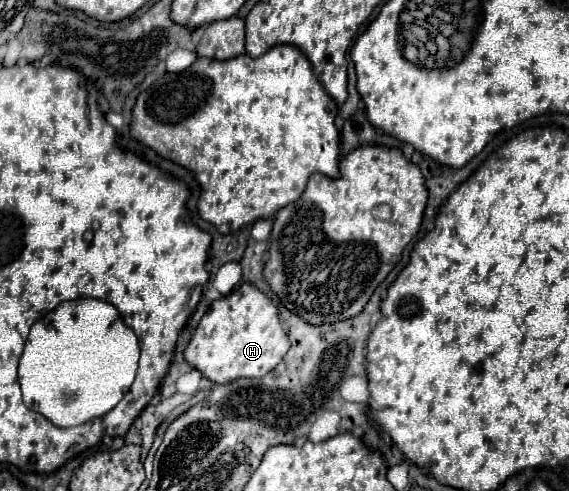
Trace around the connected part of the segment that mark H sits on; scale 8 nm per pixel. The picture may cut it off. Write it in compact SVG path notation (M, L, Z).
M244 282L232 294L212 302L184 350L184 358L200 370L204 378L228 384L238 378L260 378L268 374L276 364L280 364L288 348L290 340L282 328L278 308L272 304L270 296Z

